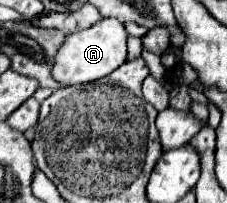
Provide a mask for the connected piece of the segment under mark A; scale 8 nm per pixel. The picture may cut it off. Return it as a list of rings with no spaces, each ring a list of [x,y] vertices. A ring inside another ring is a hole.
[[[101,19],[101,21],[93,23],[89,29],[77,31],[63,41],[63,45],[59,47],[59,51],[55,55],[51,75],[63,87],[77,85],[77,83],[89,83],[89,81],[97,81],[101,77],[109,75],[125,61],[127,61],[127,31],[125,31],[125,27],[115,19]]]

